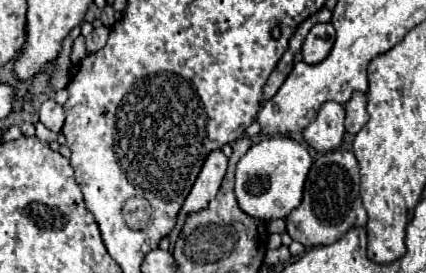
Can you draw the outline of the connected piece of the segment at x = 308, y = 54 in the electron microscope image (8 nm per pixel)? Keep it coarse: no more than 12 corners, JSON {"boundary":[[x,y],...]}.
{"boundary":[[331,23],[313,25],[303,41],[303,61],[319,63],[335,43]]}

